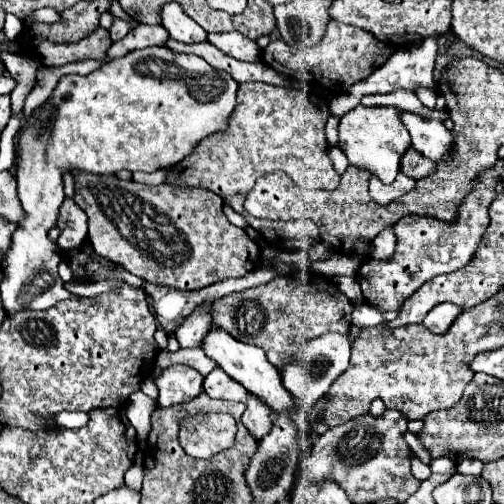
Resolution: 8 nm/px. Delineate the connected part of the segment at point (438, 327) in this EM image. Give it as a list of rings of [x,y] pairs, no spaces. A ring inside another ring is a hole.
[[[438,304],[434,310],[430,310],[428,314],[426,314],[426,318],[424,318],[424,326],[430,330],[430,332],[434,332],[434,334],[444,334],[448,328],[450,328],[450,324],[454,322],[454,318],[460,314],[460,308],[458,306],[454,306],[454,304]]]

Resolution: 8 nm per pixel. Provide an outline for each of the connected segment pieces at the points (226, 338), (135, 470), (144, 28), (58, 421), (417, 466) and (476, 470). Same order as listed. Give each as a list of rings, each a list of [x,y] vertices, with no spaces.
[[[212,326],[204,340],[202,340],[202,350],[206,352],[208,358],[212,358],[230,378],[234,378],[236,382],[240,382],[250,394],[256,394],[258,398],[262,398],[274,412],[282,412],[282,410],[294,410],[296,404],[292,400],[292,396],[288,394],[288,390],[282,386],[280,380],[280,372],[276,366],[272,366],[266,358],[266,354],[262,352],[262,348],[250,346],[246,342],[238,342],[236,338],[232,338],[230,334],[226,334],[226,330]]]
[[[132,466],[126,472],[124,480],[126,480],[126,486],[130,486],[132,490],[140,490],[142,488],[142,466]]]
[[[140,24],[138,28],[130,30],[126,34],[126,38],[114,42],[106,54],[106,60],[114,60],[118,56],[124,56],[136,48],[148,48],[148,46],[164,46],[166,40],[170,38],[170,34],[166,34],[166,28],[156,24],[156,26],[148,26],[148,24]]]
[[[63,411],[54,417],[55,424],[63,428],[81,428],[89,420],[88,412],[67,412]]]
[[[412,456],[410,460],[412,460],[412,474],[414,474],[416,478],[420,478],[420,480],[426,480],[426,478],[432,474],[432,472],[430,472],[430,466],[428,466],[428,464],[424,464],[420,458]]]
[[[464,460],[464,462],[458,464],[458,472],[460,472],[460,474],[470,474],[470,476],[480,476],[482,466],[484,466],[484,464],[478,462],[478,460]]]

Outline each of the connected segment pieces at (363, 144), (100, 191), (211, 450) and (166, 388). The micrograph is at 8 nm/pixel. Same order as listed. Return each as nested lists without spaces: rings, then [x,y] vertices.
[[[358,104],[348,114],[340,118],[338,138],[340,148],[348,156],[350,164],[366,168],[376,174],[382,182],[392,182],[400,170],[400,158],[411,146],[410,135],[398,118],[400,110],[396,106],[362,106]]]
[[[74,172],[74,178],[74,202],[88,214],[88,240],[92,242],[96,254],[126,266],[130,274],[136,274],[150,284],[196,290],[226,278],[242,278],[262,262],[258,244],[252,242],[242,228],[236,228],[228,222],[222,212],[224,202],[212,190],[174,186],[168,182],[160,186],[148,186],[134,180],[120,180],[118,176],[96,176],[86,172]]]
[[[194,414],[180,422],[180,446],[194,458],[212,458],[234,446],[236,420],[230,414]]]
[[[174,364],[162,370],[160,376],[154,378],[154,384],[160,390],[158,404],[172,406],[192,400],[202,392],[202,374],[186,364]]]

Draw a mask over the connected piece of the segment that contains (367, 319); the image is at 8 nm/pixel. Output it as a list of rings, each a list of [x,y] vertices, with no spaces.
[[[358,304],[352,312],[352,324],[354,326],[360,326],[360,328],[366,328],[366,326],[378,326],[382,324],[384,318],[380,312],[368,308],[366,304]]]

